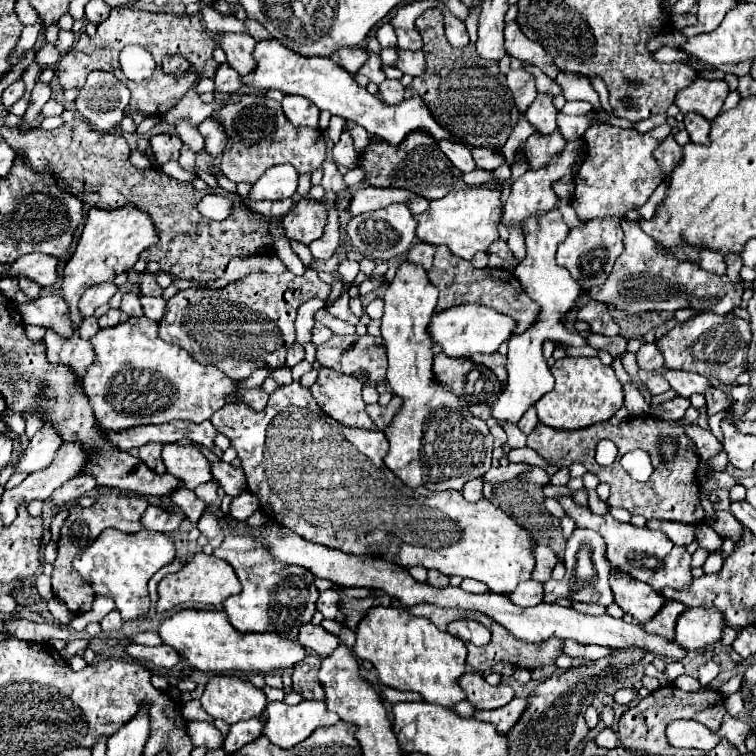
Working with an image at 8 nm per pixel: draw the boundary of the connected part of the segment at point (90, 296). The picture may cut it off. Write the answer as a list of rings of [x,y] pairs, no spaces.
[[[106,282],[106,284],[94,284],[94,288],[88,288],[84,292],[84,296],[80,298],[80,312],[82,316],[92,316],[94,314],[94,308],[102,306],[102,304],[108,304],[108,300],[116,294],[116,284],[114,282]]]

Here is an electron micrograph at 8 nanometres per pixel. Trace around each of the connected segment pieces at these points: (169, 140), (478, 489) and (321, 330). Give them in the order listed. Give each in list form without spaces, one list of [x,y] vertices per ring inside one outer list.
[[[158,134],[150,138],[154,156],[158,160],[158,164],[170,162],[170,160],[178,160],[180,156],[180,148],[182,148],[182,140],[174,134]]]
[[[468,480],[462,488],[462,496],[468,500],[468,502],[478,502],[482,498],[482,480]]]
[[[320,322],[314,324],[314,330],[312,330],[312,344],[314,344],[316,348],[322,346],[322,342],[326,342],[330,336],[332,336],[330,328],[326,328],[326,326],[320,324]]]

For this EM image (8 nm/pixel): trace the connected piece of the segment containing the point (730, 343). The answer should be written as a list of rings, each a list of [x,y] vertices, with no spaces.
[[[704,312],[682,324],[676,324],[668,334],[656,340],[656,346],[664,356],[666,370],[696,372],[728,386],[734,384],[738,374],[742,374],[748,368],[746,348],[750,346],[750,336],[752,332],[746,320],[734,314],[718,316],[714,312]]]

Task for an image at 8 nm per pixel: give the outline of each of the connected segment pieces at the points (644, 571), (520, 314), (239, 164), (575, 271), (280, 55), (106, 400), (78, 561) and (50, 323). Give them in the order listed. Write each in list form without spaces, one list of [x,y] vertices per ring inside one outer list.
[[[560,496],[558,502],[566,510],[566,514],[576,522],[576,526],[590,528],[604,538],[606,556],[610,558],[610,564],[614,568],[624,570],[632,578],[650,584],[656,592],[662,592],[664,588],[682,590],[682,588],[690,586],[690,582],[692,582],[690,554],[686,552],[686,548],[676,546],[664,532],[654,532],[648,528],[636,528],[632,524],[624,524],[624,522],[614,520],[610,514],[596,516],[590,512],[588,506],[580,506],[572,496]]]
[[[438,246],[436,256],[434,256],[434,266],[428,270],[430,274],[430,282],[440,290],[440,298],[438,298],[438,306],[436,310],[446,310],[450,306],[460,306],[460,304],[468,304],[468,302],[476,302],[476,304],[486,304],[490,308],[496,308],[498,312],[510,316],[516,320],[516,328],[514,332],[524,332],[538,314],[538,304],[534,300],[530,300],[524,292],[524,288],[520,286],[520,280],[504,270],[504,268],[474,268],[468,260],[462,260],[458,256],[454,256],[446,246]]]
[[[218,94],[216,100],[224,104],[210,118],[218,120],[228,136],[222,156],[222,172],[232,182],[254,184],[264,170],[276,164],[292,164],[298,174],[310,174],[322,166],[328,138],[320,130],[296,128],[290,124],[278,100],[272,100],[266,94]]]
[[[590,220],[580,228],[574,228],[568,232],[566,240],[562,244],[558,244],[558,252],[556,252],[556,262],[564,268],[568,268],[568,272],[572,274],[572,278],[584,288],[590,290],[594,286],[600,286],[606,282],[608,274],[612,272],[612,266],[616,262],[616,258],[622,254],[624,244],[622,244],[622,230],[618,226],[618,240],[614,244],[610,244],[610,262],[608,262],[608,244],[602,240],[602,226],[600,220]]]
[[[262,40],[254,48],[254,60],[256,60],[254,72],[250,72],[250,76],[240,76],[242,84],[252,86],[256,90],[276,88],[282,90],[284,94],[304,96],[312,100],[320,110],[328,110],[330,114],[338,114],[344,120],[358,122],[368,130],[368,134],[380,136],[388,144],[400,144],[406,138],[406,134],[414,130],[426,130],[436,140],[450,138],[450,134],[444,132],[434,122],[422,98],[416,96],[410,100],[402,100],[396,106],[388,106],[380,102],[376,96],[372,96],[370,92],[366,92],[366,88],[358,86],[352,74],[348,74],[344,68],[338,68],[338,64],[334,64],[330,58],[318,58],[318,56],[304,58],[290,52],[286,46],[278,44],[278,40]]]
[[[146,316],[130,318],[124,324],[116,324],[116,328],[98,330],[90,338],[90,344],[96,358],[86,370],[84,388],[96,420],[112,432],[172,420],[204,422],[224,406],[226,394],[238,392],[234,390],[234,380],[222,370],[202,366],[186,350],[162,342],[158,324]]]
[[[104,530],[94,544],[84,548],[74,558],[74,570],[90,582],[96,596],[108,596],[114,600],[116,608],[122,612],[124,620],[132,620],[138,616],[146,616],[150,612],[148,598],[148,580],[166,564],[170,564],[176,556],[174,544],[166,534],[140,530],[140,532],[120,532],[120,530]]]
[[[46,294],[32,302],[24,302],[16,306],[26,324],[40,324],[44,328],[54,328],[64,338],[72,334],[68,304],[58,294]]]

